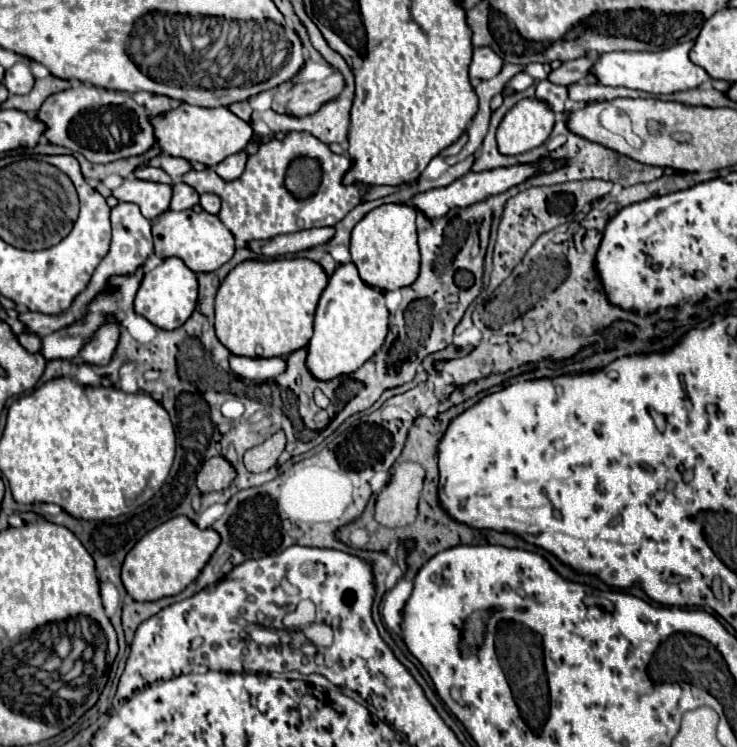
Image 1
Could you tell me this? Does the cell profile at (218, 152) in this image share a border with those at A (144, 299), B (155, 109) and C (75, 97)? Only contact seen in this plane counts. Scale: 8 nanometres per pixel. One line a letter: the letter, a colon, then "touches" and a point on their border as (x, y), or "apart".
A: apart
B: touches (166, 111)
C: touches (153, 130)

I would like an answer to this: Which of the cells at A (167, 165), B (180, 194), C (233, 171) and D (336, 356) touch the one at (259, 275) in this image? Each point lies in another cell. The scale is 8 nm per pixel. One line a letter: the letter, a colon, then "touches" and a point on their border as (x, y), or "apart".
A: apart
B: apart
C: apart
D: touches (315, 312)

